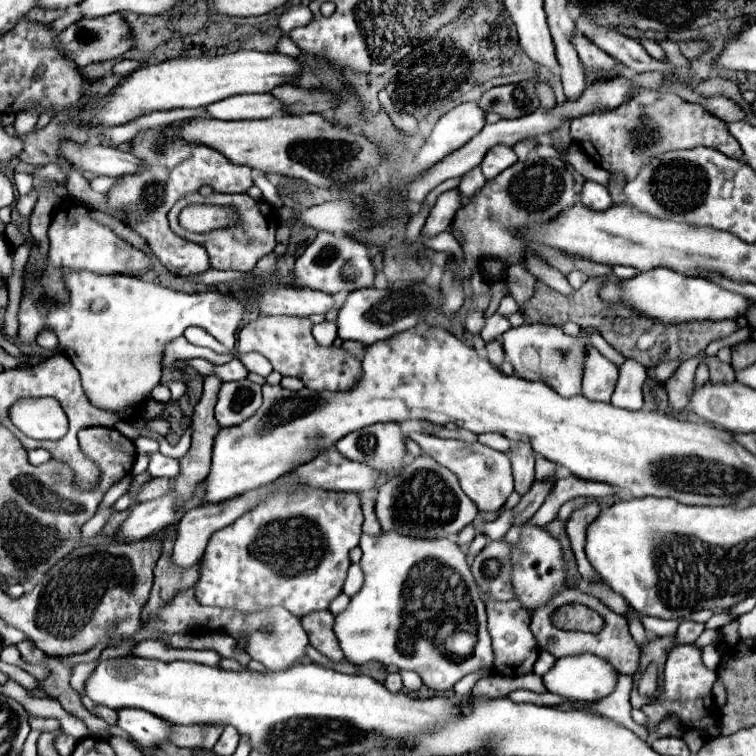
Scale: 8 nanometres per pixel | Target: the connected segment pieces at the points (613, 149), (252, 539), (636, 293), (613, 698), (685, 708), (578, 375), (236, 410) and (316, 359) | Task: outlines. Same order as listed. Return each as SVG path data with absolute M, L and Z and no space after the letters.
M641 90L615 110L581 116L571 122L571 138L607 172L623 172L627 180L635 178L641 164L645 164L651 156L665 154L669 150L711 146L731 158L743 158L739 142L729 134L727 126L719 118L709 116L709 112L699 108L699 104L685 102L669 90Z
M309 486L275 490L255 508L245 512L227 528L217 530L201 558L195 598L203 606L235 608L239 612L259 612L259 608L283 606L303 618L309 612L329 608L329 602L343 590L349 568L349 550L359 544L363 510L359 494L333 492Z
M653 268L653 270L641 272L639 276L631 280L623 280L621 284L611 284L611 282L603 284L603 288L599 290L599 296L609 302L621 300L631 308L635 308L635 312L661 320L665 324L691 322L691 320L739 318L739 316L745 316L747 308L751 306L751 302L745 296L727 292L705 278L689 278L667 268Z
M619 674L619 676L617 676L617 686L615 686L613 694L609 694L607 698L595 702L593 708L595 708L599 714L603 714L603 716L615 720L617 724L621 724L625 728L635 732L641 740L647 742L647 730L645 730L642 725L635 723L631 716L632 706L629 704L631 684L633 684L631 676Z
M681 644L675 646L667 658L664 666L662 690L653 704L643 706L641 710L647 716L647 730L653 730L659 722L663 722L669 716L675 716L681 726L685 728L697 728L709 734L711 738L721 736L719 732L719 708L711 696L711 688L717 680L717 672L709 670L701 662L701 648L693 644Z
M523 324L519 328L509 328L503 334L503 350L519 378L539 380L561 396L577 396L581 394L583 364L589 348L589 334L593 330L597 328L581 328L579 336L569 336L561 330L561 326Z
M251 380L225 382L219 388L215 420L221 426L235 426L251 418L261 406L261 386Z
M261 316L239 332L237 352L259 352L263 354L271 364L273 370L277 370L281 376L295 376L303 380L303 384L309 390L323 392L345 392L355 388L355 384L361 380L361 360L355 360L351 352L343 352L343 348L337 346L319 346L309 330L309 318L295 318L295 316Z

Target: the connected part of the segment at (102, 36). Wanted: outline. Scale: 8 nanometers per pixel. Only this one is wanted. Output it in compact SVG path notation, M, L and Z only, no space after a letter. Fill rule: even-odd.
M109 14L103 18L83 18L69 28L65 28L59 36L57 42L61 44L63 52L81 68L89 66L91 62L101 62L101 60L111 60L123 56L133 44L131 44L131 28L127 28L127 20L123 14Z

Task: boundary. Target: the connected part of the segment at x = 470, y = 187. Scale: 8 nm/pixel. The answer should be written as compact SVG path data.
M477 166L477 168L473 168L471 172L467 172L467 174L463 176L463 182L461 182L459 190L461 190L461 194L463 194L463 196L471 198L471 196L475 196L475 194L483 188L483 184L485 184L485 182L487 182L487 180L483 178L481 168Z

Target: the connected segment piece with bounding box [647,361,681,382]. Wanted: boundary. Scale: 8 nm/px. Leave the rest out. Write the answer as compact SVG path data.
M680 361L662 362L655 369L647 370L647 375L665 382L675 373L680 364Z

